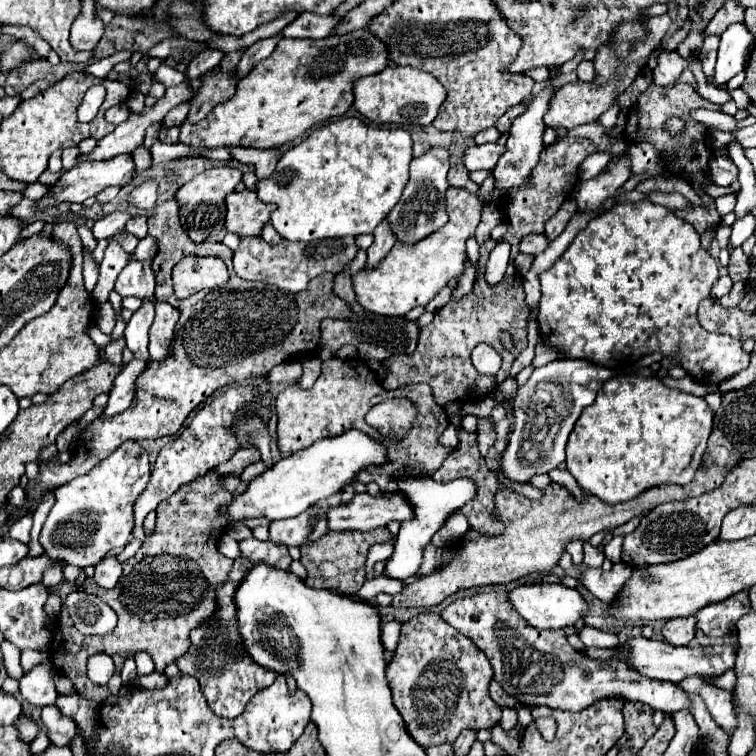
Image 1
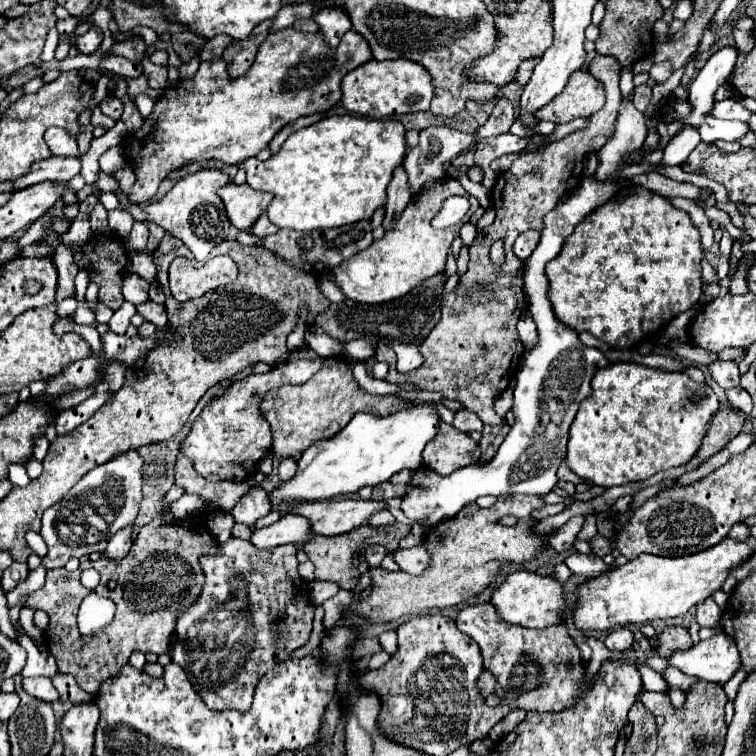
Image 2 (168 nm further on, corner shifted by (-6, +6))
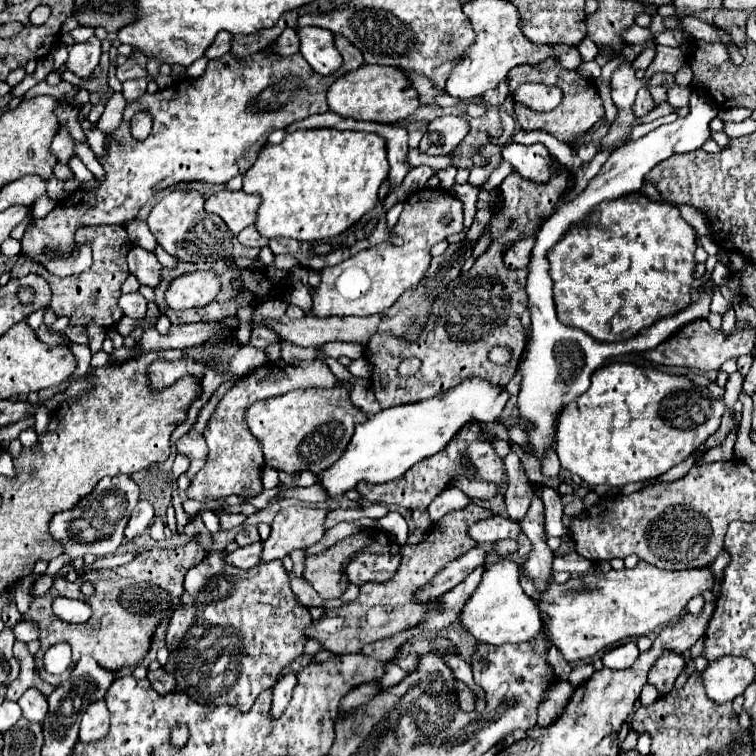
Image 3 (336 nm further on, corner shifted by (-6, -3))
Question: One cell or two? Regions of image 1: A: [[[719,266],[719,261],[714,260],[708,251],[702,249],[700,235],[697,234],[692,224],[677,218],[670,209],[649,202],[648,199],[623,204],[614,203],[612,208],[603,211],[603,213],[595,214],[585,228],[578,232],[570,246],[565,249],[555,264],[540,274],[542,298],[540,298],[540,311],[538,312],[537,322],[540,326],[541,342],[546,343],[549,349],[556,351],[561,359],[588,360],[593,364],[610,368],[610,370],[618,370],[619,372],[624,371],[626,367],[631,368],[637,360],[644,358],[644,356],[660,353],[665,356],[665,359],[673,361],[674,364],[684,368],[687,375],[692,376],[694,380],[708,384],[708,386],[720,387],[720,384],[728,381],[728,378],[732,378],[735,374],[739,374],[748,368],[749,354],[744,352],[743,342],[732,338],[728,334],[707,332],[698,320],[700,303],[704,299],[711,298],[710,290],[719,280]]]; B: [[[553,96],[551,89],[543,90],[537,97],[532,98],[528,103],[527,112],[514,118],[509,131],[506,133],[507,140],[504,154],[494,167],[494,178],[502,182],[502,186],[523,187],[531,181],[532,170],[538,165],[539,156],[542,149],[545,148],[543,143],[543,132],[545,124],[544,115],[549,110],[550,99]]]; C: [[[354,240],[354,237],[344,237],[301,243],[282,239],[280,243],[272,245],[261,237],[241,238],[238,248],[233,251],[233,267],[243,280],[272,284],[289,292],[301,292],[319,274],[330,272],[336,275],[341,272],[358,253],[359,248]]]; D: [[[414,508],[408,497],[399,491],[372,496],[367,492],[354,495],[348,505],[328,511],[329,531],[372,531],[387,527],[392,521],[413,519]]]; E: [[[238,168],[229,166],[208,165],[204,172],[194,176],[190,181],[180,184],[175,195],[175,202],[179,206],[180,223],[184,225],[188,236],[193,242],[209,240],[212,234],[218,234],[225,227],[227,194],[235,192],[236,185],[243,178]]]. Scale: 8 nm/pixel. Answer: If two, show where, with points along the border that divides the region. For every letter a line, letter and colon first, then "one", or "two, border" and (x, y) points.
A: one
B: one
C: one
D: one
E: one

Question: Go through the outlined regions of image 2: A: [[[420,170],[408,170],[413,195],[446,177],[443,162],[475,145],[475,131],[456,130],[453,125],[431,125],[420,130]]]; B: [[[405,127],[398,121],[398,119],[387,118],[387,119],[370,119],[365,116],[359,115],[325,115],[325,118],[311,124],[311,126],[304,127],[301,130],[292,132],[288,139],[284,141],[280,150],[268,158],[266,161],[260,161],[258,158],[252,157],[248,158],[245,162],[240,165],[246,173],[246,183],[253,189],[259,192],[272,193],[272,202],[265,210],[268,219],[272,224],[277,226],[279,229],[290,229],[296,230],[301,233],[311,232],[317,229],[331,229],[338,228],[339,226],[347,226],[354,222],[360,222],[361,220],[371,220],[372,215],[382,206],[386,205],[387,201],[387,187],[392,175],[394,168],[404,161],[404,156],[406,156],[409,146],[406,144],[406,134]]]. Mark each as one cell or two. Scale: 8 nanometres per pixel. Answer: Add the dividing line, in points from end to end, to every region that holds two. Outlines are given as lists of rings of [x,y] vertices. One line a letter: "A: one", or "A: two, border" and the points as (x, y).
A: one
B: one

